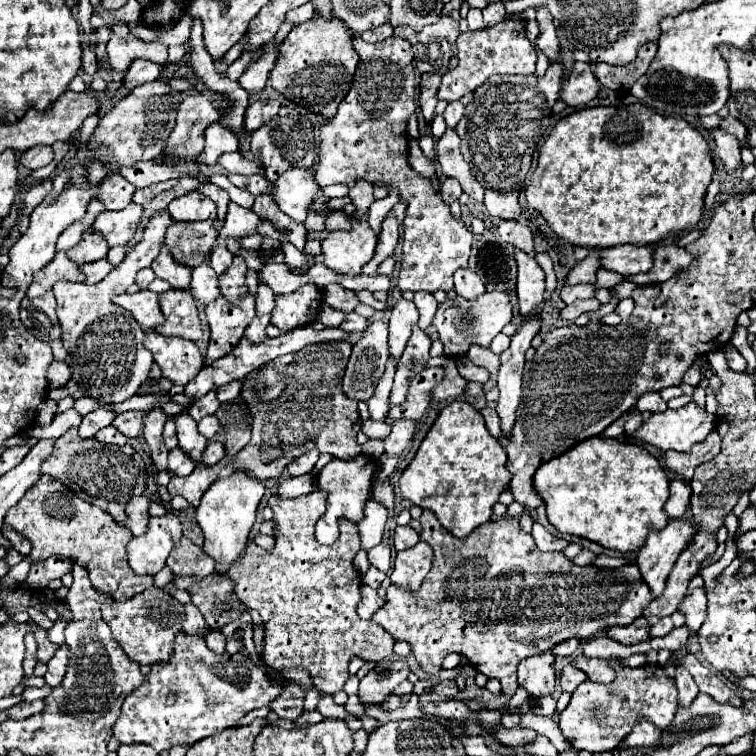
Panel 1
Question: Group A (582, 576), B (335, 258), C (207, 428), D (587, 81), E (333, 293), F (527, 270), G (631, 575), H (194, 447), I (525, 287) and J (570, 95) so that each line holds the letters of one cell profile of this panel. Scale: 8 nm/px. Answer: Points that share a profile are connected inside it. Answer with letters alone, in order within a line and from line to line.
A G
B
C
D J
E
F I
H

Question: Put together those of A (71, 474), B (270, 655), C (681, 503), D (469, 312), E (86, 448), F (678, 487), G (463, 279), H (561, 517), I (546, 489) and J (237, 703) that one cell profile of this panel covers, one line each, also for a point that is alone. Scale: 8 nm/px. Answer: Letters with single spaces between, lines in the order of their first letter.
A E
B
C F
D
G
H I
J

